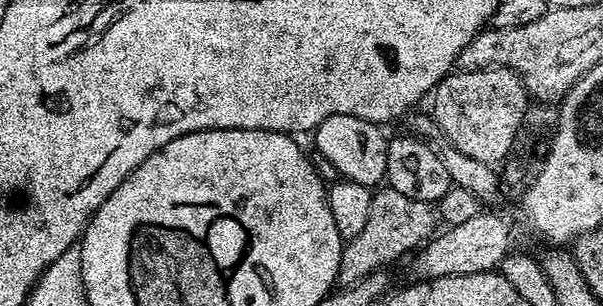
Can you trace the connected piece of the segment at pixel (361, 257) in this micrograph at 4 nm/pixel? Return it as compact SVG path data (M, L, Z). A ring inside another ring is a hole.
M388 185L375 189L364 229L342 247L337 285L342 288L355 286L364 280L364 276L390 268L397 258L404 257L406 253L409 255L429 242L439 229L438 222L440 223L439 211L431 203L412 200L412 196L404 196L404 192L396 192L396 188Z

